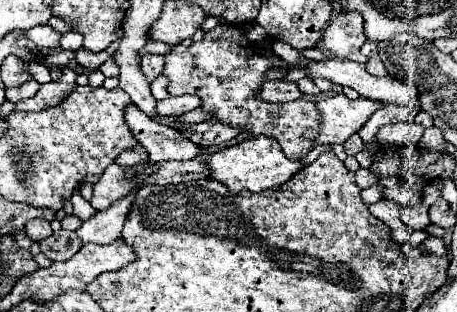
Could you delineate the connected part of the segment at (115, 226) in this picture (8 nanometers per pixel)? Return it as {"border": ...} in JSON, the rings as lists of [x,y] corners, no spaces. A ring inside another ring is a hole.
{"border":[[[126,195],[110,205],[108,211],[98,211],[76,231],[82,243],[112,243],[120,237],[120,231],[128,219],[134,203],[134,195]]]}

